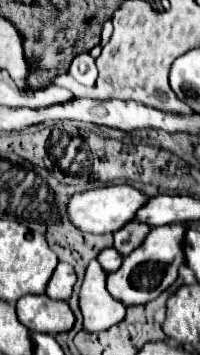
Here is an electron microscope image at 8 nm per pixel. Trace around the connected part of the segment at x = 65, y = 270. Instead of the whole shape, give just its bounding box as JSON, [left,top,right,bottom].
[45,264,75,300]

